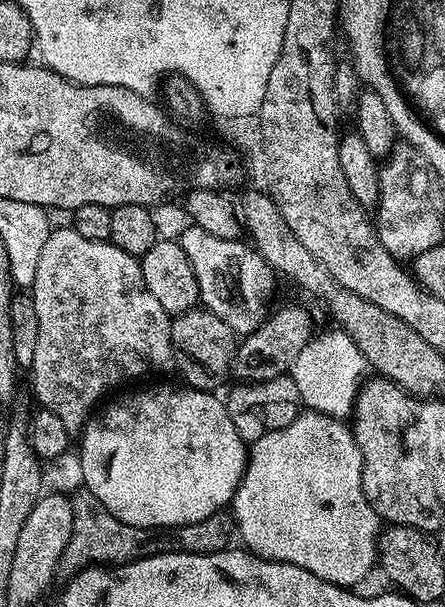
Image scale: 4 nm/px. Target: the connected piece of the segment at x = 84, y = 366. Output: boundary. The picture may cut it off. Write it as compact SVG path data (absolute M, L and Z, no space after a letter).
M71 227L65 229L53 228L49 232L46 243L42 247L42 256L38 259L38 271L34 275L34 283L30 286L30 296L34 303L34 311L38 311L38 343L34 346L34 363L30 366L32 373L32 393L36 396L36 405L41 409L54 411L62 423L66 423L66 431L70 435L81 432L82 426L93 416L92 408L107 395L111 389L116 389L119 385L124 385L127 381L136 381L139 377L148 377L151 373L164 373L176 364L176 350L172 347L172 317L150 295L146 287L146 279L140 270L140 262L132 257L122 247L113 245L111 241L95 241L85 239L78 235L78 231Z

